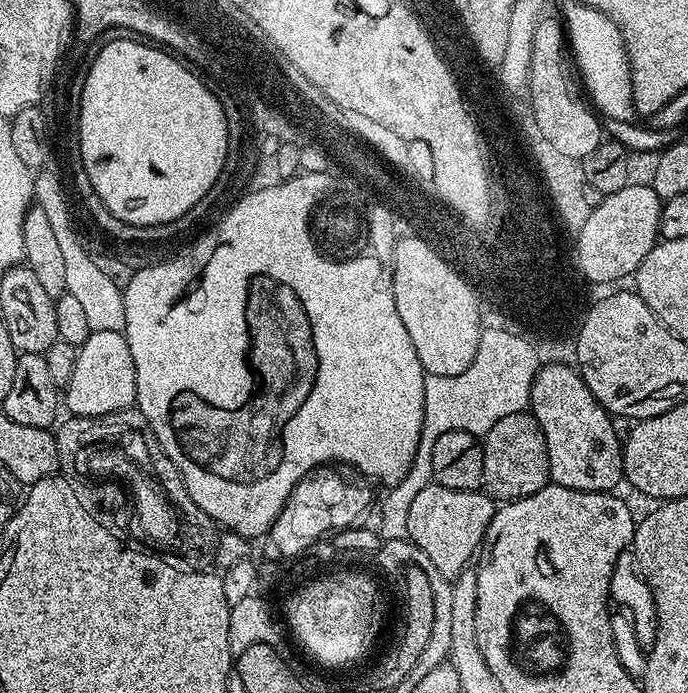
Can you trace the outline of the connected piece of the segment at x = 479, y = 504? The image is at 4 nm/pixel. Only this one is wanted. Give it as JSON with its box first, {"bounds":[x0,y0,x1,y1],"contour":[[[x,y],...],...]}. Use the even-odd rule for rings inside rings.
{"bounds":[406,482,497,582],"contour":[[[429,482],[425,488],[418,490],[410,506],[410,515],[406,522],[408,539],[424,551],[426,558],[430,558],[434,570],[438,570],[442,578],[451,582],[465,572],[481,551],[484,535],[497,507],[497,501],[483,490],[450,490],[441,484]]]}

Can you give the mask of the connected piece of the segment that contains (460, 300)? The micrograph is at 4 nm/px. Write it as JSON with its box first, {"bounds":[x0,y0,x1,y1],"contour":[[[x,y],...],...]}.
{"bounds":[392,234,482,376],"contour":[[[416,234],[401,235],[392,252],[392,281],[398,318],[414,342],[418,362],[430,376],[457,376],[474,362],[482,331],[477,289]]]}

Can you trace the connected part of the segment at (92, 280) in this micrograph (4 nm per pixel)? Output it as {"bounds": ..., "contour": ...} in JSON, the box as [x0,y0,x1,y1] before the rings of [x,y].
{"bounds":[34,170,126,332],"contour":[[[40,170],[34,176],[34,200],[46,214],[46,222],[50,222],[50,230],[54,230],[59,244],[62,246],[62,258],[66,265],[67,293],[73,295],[86,314],[91,331],[114,330],[123,332],[126,326],[126,306],[122,289],[114,286],[98,266],[94,266],[94,258],[90,258],[85,241],[80,241],[76,228],[72,225],[72,212],[68,209],[68,200],[64,197],[64,184],[56,172]]]}

